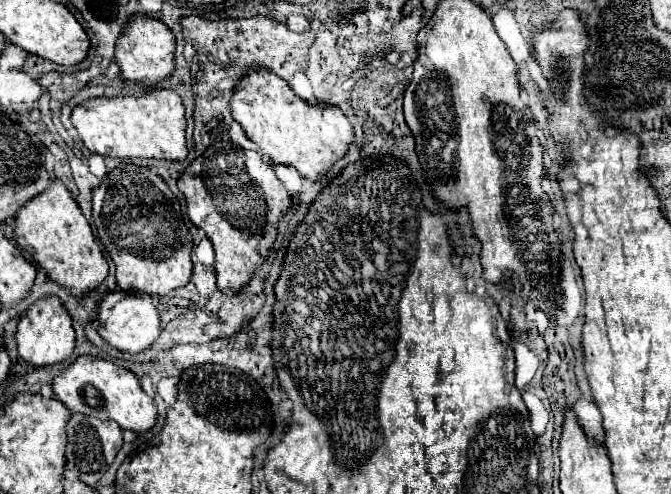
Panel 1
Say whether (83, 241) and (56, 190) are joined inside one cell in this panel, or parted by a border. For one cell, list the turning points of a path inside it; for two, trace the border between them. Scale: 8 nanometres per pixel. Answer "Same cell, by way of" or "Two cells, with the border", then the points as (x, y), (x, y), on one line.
Same cell, by way of (67, 239), (62, 233)

